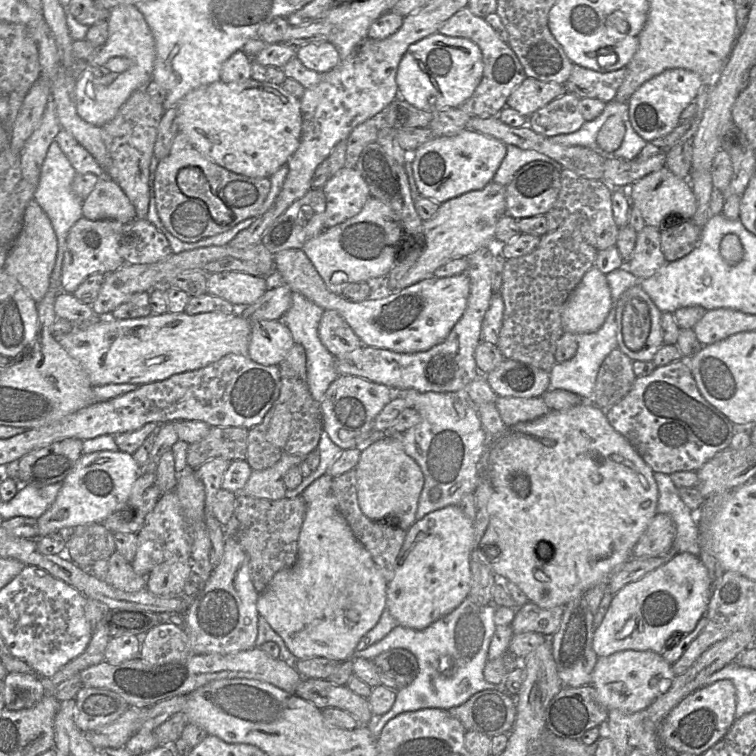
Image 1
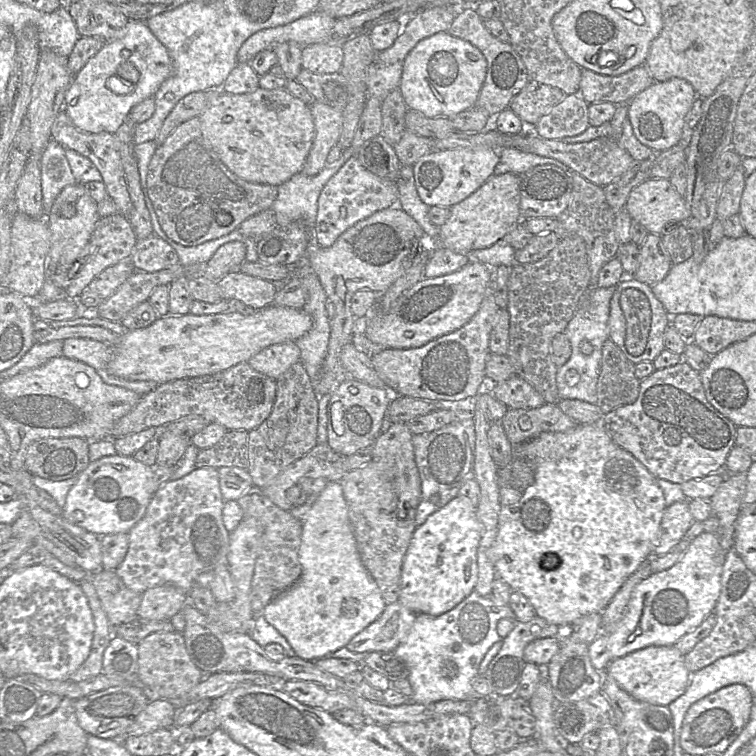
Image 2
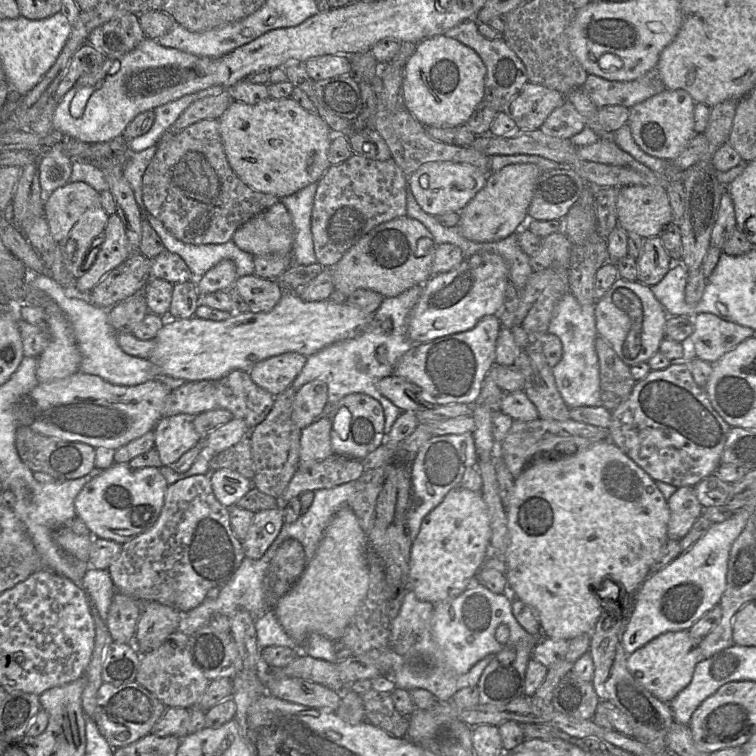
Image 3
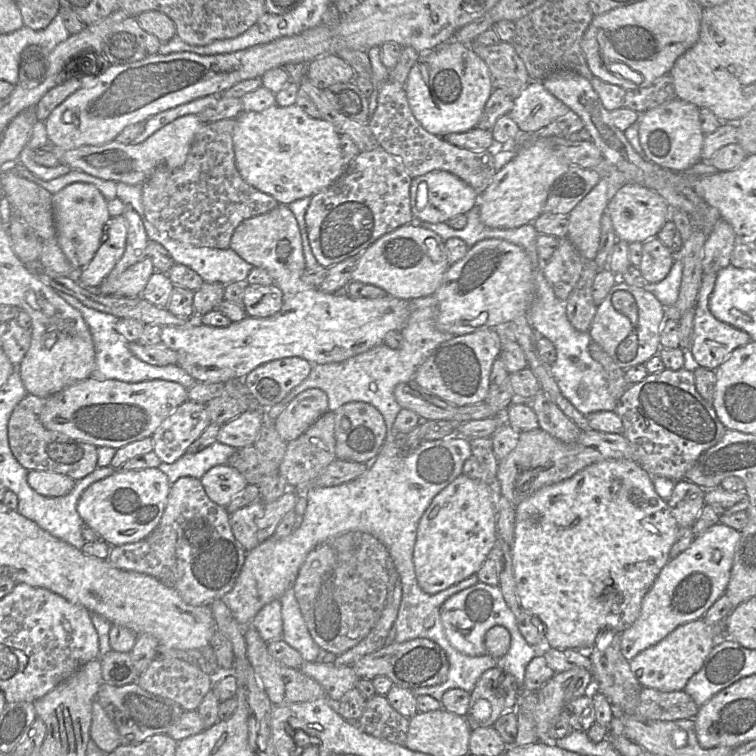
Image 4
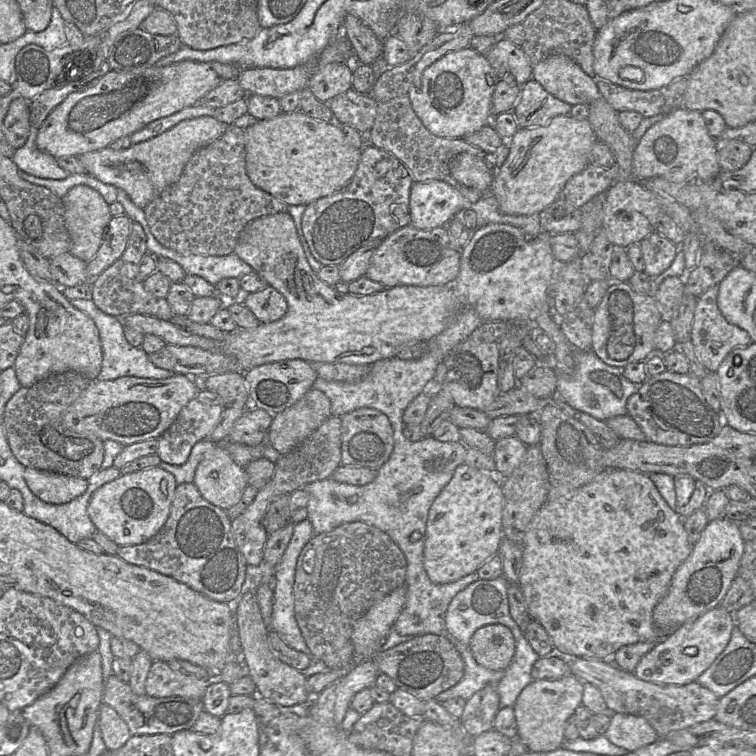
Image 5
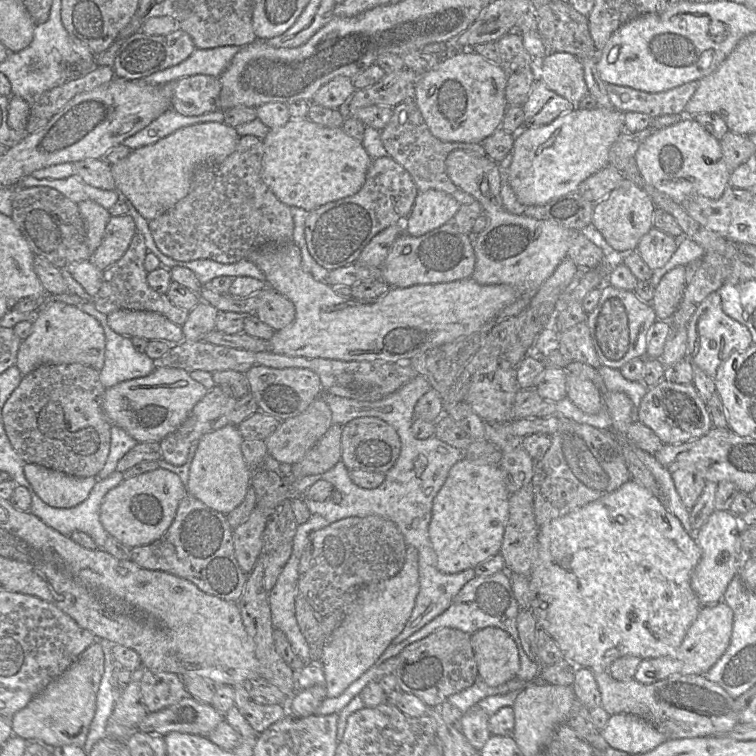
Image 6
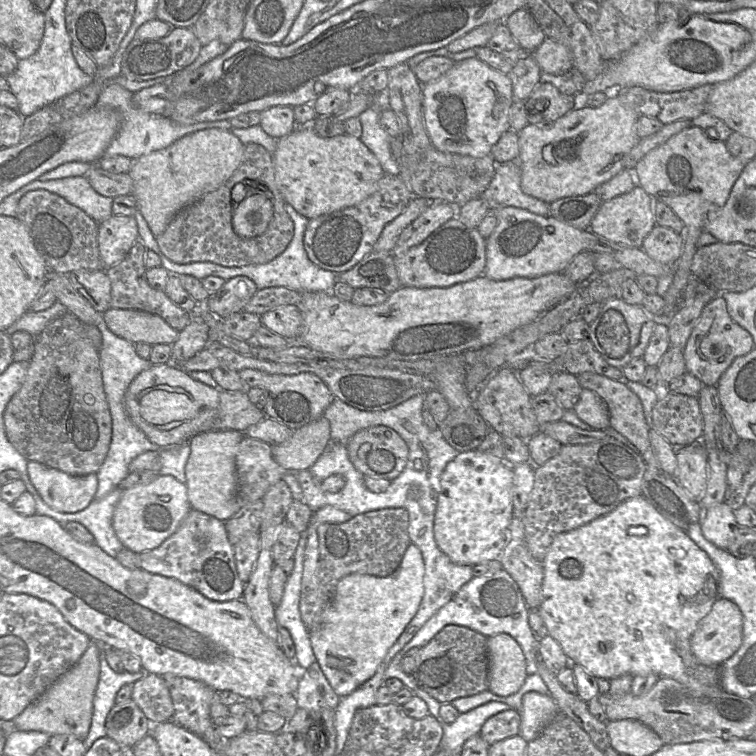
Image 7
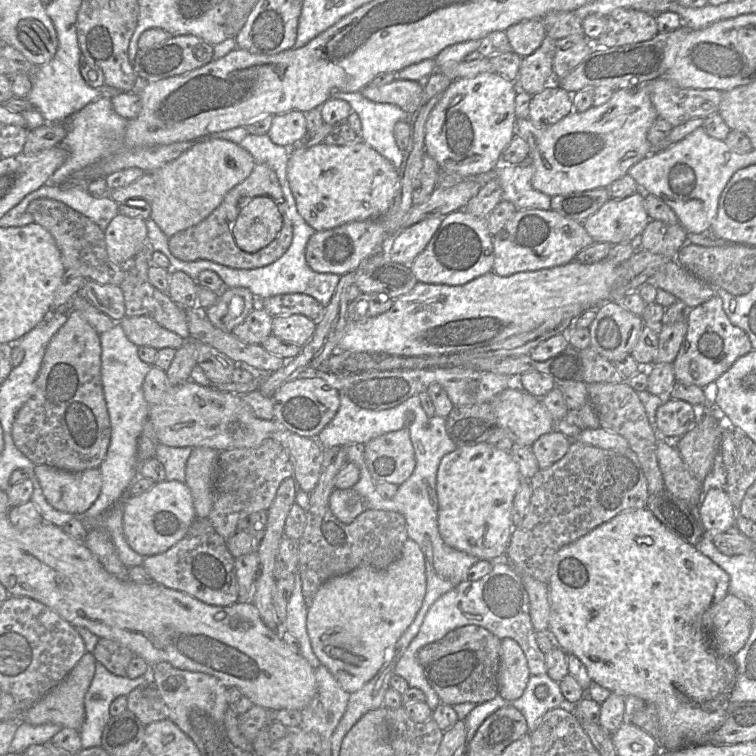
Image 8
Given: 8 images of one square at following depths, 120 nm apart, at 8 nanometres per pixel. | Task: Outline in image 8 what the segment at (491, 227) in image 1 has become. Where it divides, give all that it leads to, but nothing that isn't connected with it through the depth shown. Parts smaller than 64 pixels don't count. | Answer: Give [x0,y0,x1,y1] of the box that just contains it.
[516,83,658,197]

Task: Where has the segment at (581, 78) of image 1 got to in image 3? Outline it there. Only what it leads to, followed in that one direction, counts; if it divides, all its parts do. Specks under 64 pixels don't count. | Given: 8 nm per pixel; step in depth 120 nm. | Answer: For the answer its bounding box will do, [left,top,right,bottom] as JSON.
[582,68,666,108]

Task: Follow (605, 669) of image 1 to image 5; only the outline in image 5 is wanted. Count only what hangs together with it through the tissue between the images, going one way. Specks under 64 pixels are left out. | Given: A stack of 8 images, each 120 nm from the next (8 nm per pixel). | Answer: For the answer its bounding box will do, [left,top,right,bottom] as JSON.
[632,606,734,685]

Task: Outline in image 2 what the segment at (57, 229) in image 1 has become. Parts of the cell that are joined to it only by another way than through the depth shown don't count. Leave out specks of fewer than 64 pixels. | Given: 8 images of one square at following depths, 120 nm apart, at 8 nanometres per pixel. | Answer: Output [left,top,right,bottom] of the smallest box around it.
[40,139,77,215]

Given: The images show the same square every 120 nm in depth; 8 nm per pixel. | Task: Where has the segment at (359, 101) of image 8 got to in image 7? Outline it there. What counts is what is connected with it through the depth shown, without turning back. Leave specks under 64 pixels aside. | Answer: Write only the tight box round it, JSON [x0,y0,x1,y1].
[358,106,400,175]

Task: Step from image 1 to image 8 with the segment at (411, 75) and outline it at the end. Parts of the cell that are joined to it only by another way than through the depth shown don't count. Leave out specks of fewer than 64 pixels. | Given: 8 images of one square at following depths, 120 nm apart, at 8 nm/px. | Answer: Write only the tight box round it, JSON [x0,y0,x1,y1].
[426,72,518,179]

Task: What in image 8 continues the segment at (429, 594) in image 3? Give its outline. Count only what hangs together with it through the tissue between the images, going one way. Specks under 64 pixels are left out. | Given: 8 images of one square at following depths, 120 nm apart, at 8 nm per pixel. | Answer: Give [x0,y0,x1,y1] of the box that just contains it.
[436,441,522,560]

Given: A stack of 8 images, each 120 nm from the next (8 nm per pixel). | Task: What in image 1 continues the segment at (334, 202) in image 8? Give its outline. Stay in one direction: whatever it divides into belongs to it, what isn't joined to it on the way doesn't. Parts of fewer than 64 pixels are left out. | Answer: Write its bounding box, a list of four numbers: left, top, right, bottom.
[176,78,300,178]

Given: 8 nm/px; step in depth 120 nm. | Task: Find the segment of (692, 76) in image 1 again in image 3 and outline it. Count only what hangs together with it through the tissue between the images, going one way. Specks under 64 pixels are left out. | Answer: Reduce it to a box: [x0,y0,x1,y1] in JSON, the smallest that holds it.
[627,89,698,161]

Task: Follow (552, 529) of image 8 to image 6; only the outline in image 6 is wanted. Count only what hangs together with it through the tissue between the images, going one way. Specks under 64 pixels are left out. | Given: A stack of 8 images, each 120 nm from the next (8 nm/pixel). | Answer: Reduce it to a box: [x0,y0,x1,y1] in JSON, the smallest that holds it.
[531,420,631,528]

